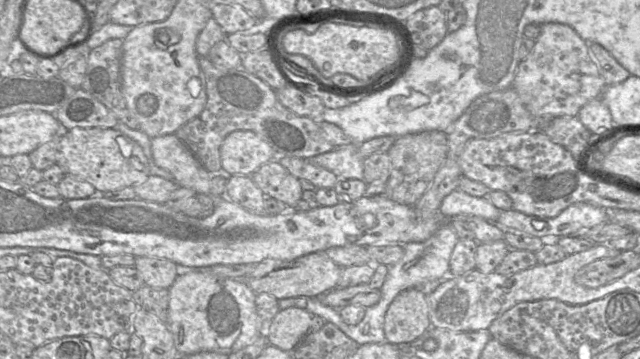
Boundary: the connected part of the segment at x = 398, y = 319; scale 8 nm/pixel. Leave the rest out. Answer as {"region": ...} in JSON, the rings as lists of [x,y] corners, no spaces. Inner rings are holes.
{"region":[[[417,288],[402,291],[391,302],[384,322],[389,343],[410,343],[431,327],[427,295]]]}

